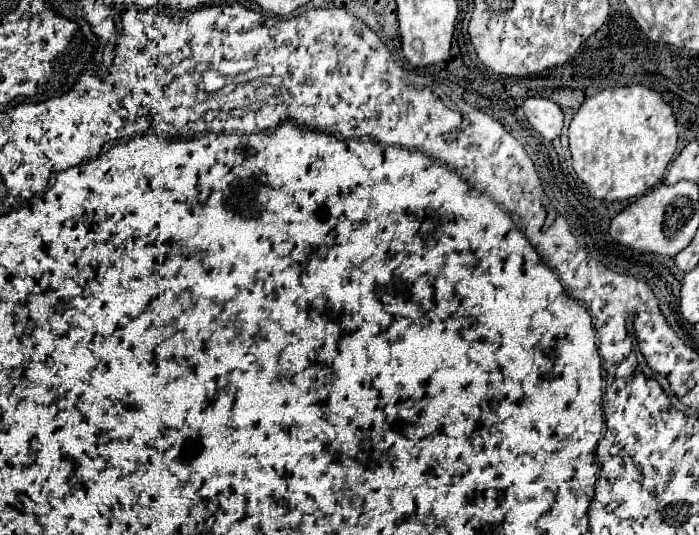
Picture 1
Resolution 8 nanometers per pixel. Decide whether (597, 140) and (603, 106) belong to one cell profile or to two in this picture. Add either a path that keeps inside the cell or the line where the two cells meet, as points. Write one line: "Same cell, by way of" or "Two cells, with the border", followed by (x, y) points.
Same cell, by way of (608, 123)

